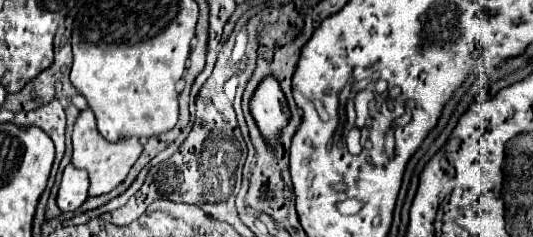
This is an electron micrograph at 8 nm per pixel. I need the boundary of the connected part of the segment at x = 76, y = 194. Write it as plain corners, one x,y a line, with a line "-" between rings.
67,165
63,171
59,195
57,195
59,209
61,211
77,211
87,199
87,189
89,189
87,171

